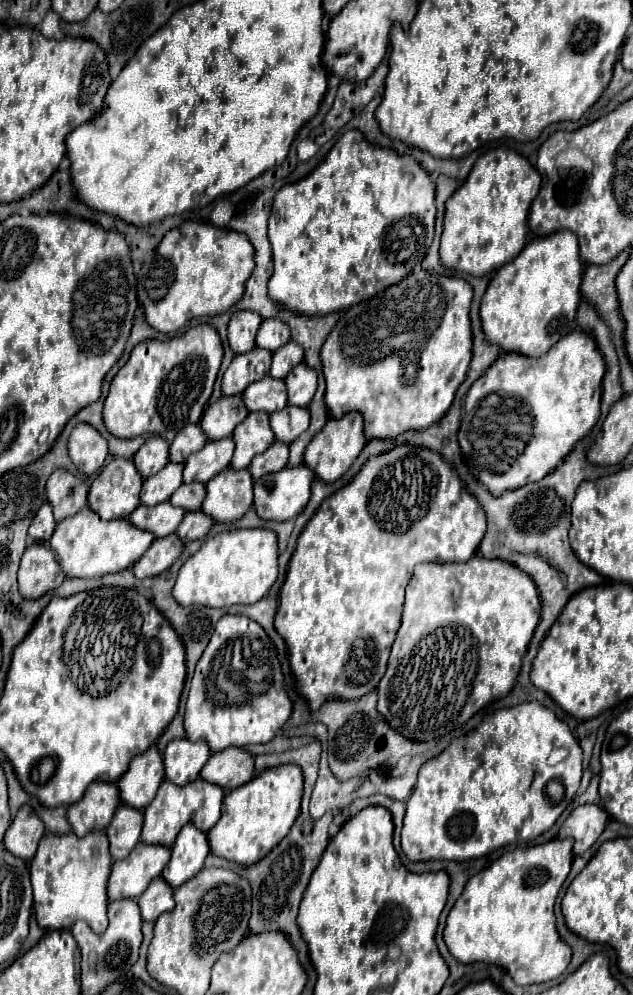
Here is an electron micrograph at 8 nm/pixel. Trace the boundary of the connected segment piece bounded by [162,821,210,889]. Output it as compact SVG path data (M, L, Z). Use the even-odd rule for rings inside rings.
M186 823L180 833L178 839L172 847L172 857L168 861L168 865L164 867L164 881L168 881L170 887L180 887L184 881L192 879L202 867L204 867L204 859L210 853L210 843L206 833L202 833L200 829L196 829L196 825Z

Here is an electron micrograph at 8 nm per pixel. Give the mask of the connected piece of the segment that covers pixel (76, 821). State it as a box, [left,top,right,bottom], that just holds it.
[68,781,120,837]

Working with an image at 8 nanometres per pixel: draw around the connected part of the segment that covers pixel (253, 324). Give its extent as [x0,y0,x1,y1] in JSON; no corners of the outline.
[228,309,262,355]

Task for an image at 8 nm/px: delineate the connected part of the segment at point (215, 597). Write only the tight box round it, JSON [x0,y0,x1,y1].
[174,529,278,607]

